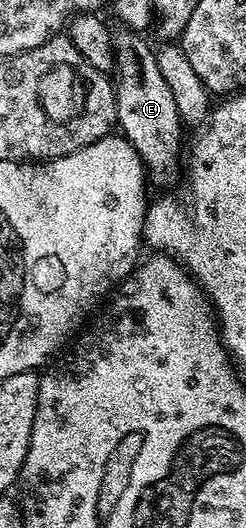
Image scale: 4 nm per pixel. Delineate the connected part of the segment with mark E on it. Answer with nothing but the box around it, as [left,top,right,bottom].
[112,30,182,190]

